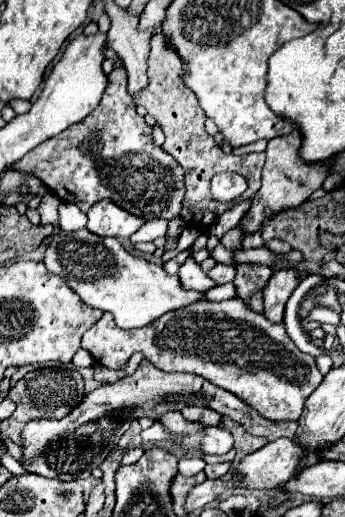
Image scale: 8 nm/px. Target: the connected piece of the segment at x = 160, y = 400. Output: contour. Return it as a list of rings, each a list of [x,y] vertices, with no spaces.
[[[142,360],[132,376],[120,378],[114,384],[104,384],[86,394],[82,404],[78,404],[78,408],[74,408],[74,412],[70,412],[68,416],[60,420],[32,420],[22,434],[22,438],[26,440],[24,468],[28,468],[28,472],[42,474],[60,482],[90,478],[92,470],[108,458],[108,454],[114,450],[120,436],[128,430],[134,418],[148,416],[152,420],[158,420],[166,412],[180,410],[182,406],[206,406],[242,424],[254,436],[266,440],[276,440],[284,436],[296,442],[298,422],[268,420],[260,416],[254,408],[250,408],[242,398],[232,396],[232,392],[210,384],[202,376],[184,372],[162,372],[154,368],[148,360]]]

